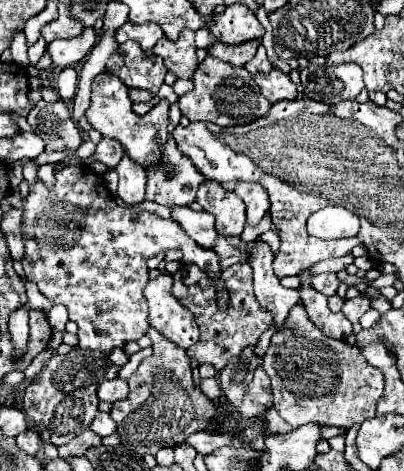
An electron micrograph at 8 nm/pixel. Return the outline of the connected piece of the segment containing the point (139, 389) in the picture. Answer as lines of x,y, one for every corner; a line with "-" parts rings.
149,327
146,335
153,341
153,355
143,359
137,371
127,379
129,395
113,403
109,415
117,423
117,435
125,449
155,455
161,447
175,447
183,443
187,435
203,431
215,417
215,405
193,383
187,353
153,327

